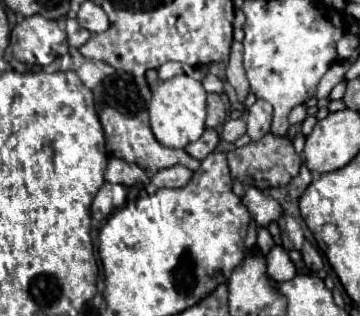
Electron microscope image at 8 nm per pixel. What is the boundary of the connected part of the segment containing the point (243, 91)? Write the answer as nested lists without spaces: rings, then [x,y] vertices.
[[[234,41],[231,46],[231,58],[227,62],[227,82],[237,90],[237,98],[243,102],[249,94],[249,82],[243,67],[243,44]]]

